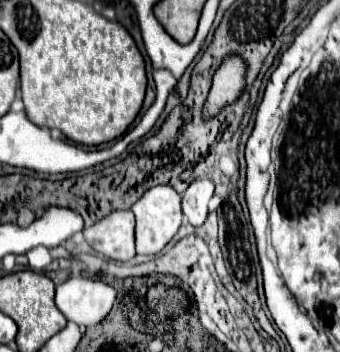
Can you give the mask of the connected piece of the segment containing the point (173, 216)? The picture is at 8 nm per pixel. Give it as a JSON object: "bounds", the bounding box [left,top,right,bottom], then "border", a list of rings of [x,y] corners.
{"bounds":[134,186,182,254],"border":[[[172,186],[150,188],[134,206],[136,254],[158,254],[182,224],[180,196]]]}

